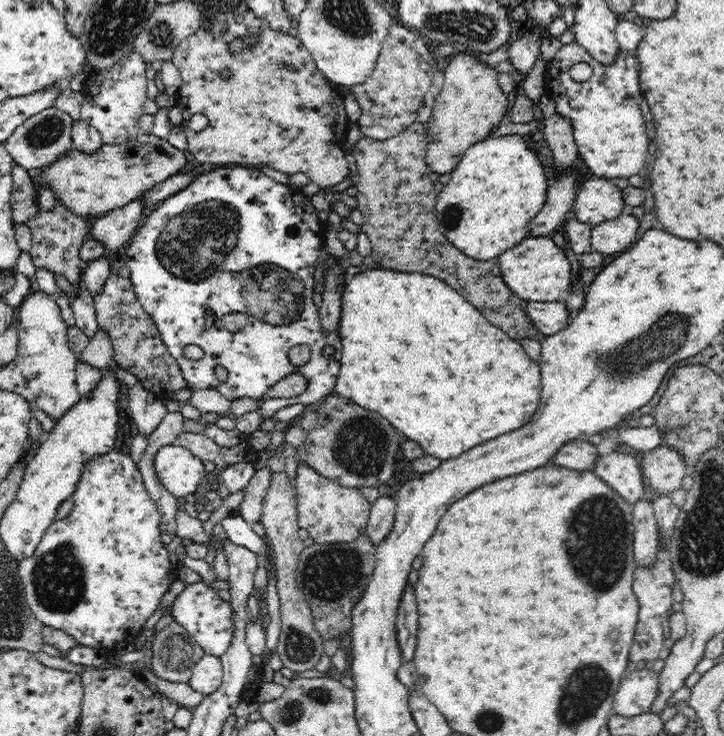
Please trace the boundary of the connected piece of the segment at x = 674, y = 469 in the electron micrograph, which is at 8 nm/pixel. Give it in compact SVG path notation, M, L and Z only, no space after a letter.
M663 443L644 452L640 466L644 483L655 496L680 488L684 476L689 473L682 453Z

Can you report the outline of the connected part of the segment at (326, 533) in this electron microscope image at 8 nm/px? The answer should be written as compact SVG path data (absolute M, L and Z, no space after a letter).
M308 463L297 464L295 479L293 488L297 498L297 521L304 530L308 530L314 543L352 542L366 533L371 504L362 495L361 488L342 486L324 477Z

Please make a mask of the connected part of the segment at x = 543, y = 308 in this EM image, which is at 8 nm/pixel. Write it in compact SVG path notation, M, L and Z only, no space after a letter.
M562 299L556 302L528 302L525 306L525 317L544 337L564 330L569 322L569 314Z

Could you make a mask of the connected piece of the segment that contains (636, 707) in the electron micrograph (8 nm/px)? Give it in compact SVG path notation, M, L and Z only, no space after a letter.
M643 668L628 672L622 677L616 691L612 713L623 717L635 717L650 712L652 704L658 698L658 690L660 690L660 681L658 681L658 673L654 669Z

